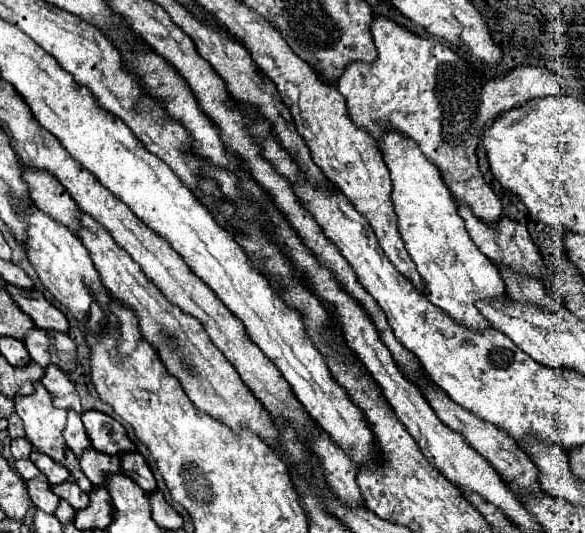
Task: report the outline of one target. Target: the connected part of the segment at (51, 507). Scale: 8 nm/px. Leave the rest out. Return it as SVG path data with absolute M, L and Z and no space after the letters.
M38 475L38 477L28 481L28 493L30 493L32 503L36 505L36 509L42 509L46 513L56 511L60 499L52 493L52 487L50 487L50 483L46 483L44 475Z

